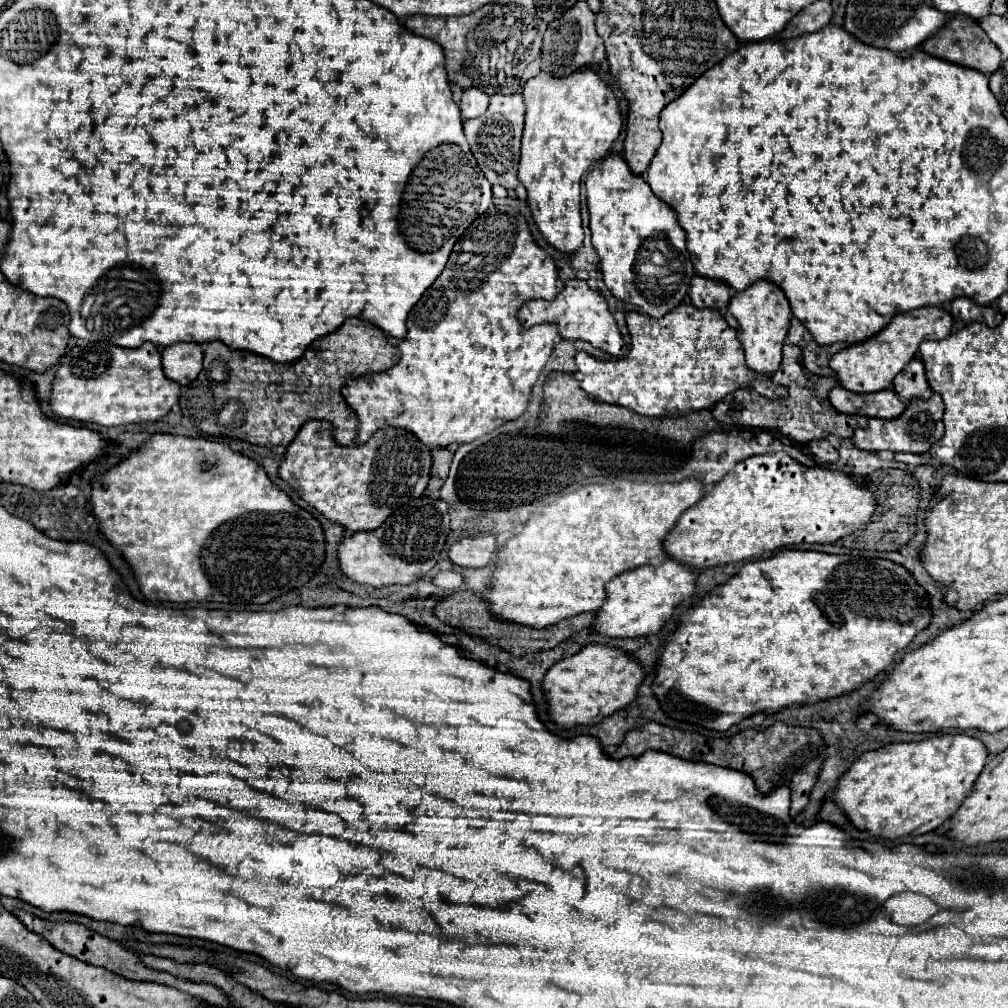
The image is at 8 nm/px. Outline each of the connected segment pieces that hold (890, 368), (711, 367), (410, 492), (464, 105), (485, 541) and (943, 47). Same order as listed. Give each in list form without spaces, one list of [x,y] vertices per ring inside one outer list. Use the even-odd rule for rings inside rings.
[[[938,306],[916,308],[910,312],[896,314],[888,326],[884,326],[878,334],[868,340],[856,342],[830,358],[832,370],[838,374],[840,384],[852,392],[878,392],[892,388],[892,380],[896,374],[918,354],[918,346],[924,340],[944,340],[952,334],[952,316],[948,310]]]
[[[680,304],[662,318],[652,318],[642,312],[628,312],[626,322],[630,328],[632,344],[630,354],[620,360],[596,360],[586,352],[576,354],[578,370],[584,374],[582,388],[588,396],[606,402],[606,404],[620,404],[644,416],[666,416],[672,412],[690,412],[690,410],[704,410],[714,406],[720,398],[740,386],[754,386],[756,392],[766,398],[784,398],[788,390],[778,386],[770,380],[768,374],[752,372],[744,362],[744,352],[740,350],[740,340],[736,338],[734,328],[730,328],[724,316],[718,310],[710,308],[696,308],[692,304]]]
[[[308,420],[288,446],[288,454],[282,460],[278,474],[280,478],[288,480],[290,486],[328,520],[342,524],[346,530],[360,532],[360,530],[376,530],[396,510],[396,506],[402,506],[404,502],[422,496],[430,482],[430,468],[432,468],[430,448],[410,430],[390,426],[378,430],[364,444],[340,446],[334,440],[334,430],[330,422]]]
[[[468,88],[462,96],[462,102],[460,102],[460,110],[462,110],[462,118],[468,120],[468,118],[478,118],[482,116],[486,110],[488,110],[488,104],[490,104],[490,96],[484,92],[484,90],[478,90],[478,88]]]
[[[496,536],[462,538],[452,544],[450,560],[458,566],[486,568],[494,560],[494,552],[496,552]]]
[[[962,14],[954,16],[936,36],[928,38],[926,42],[922,42],[922,50],[932,54],[932,56],[936,56],[936,58],[942,58],[942,60],[948,60],[948,62],[956,62],[956,64],[980,70],[984,74],[992,74],[1004,64],[1004,56],[1002,56],[1000,48],[994,42],[988,40],[988,34],[980,28],[980,24],[974,18],[962,16]]]

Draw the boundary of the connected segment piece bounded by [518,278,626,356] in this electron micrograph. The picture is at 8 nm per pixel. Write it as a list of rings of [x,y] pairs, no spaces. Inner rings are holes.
[[[578,278],[568,280],[564,290],[550,302],[548,300],[528,300],[518,310],[518,320],[526,328],[536,326],[536,324],[544,324],[544,322],[554,322],[554,324],[558,324],[558,332],[562,338],[586,340],[594,348],[608,352],[612,356],[624,356],[624,350],[626,350],[622,334],[618,330],[618,324],[608,310],[606,298],[598,290],[592,290],[586,280],[578,280]]]

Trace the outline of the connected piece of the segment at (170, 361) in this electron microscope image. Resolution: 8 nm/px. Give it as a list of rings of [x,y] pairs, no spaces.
[[[178,342],[162,350],[162,368],[178,384],[190,384],[202,370],[202,346],[196,342]]]

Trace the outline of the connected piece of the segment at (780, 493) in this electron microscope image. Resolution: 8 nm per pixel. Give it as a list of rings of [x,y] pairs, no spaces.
[[[786,452],[760,454],[738,462],[696,506],[686,510],[664,548],[674,560],[706,570],[784,546],[834,544],[872,522],[876,510],[876,496],[840,470],[808,468]]]

